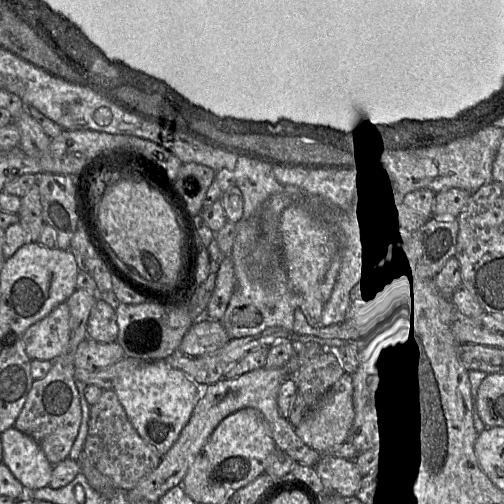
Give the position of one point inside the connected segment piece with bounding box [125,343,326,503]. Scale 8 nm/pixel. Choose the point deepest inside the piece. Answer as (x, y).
(258, 389)

